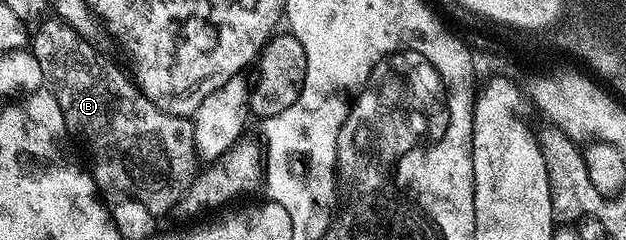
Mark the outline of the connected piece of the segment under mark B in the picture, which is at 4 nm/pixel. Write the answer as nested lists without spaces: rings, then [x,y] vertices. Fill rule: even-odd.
[[[44,19],[38,25],[40,28],[33,32],[29,40],[29,51],[37,58],[41,74],[45,74],[47,89],[53,98],[57,98],[57,106],[61,106],[68,133],[87,144],[91,151],[89,171],[95,177],[96,184],[100,189],[112,188],[119,192],[115,194],[141,202],[156,218],[163,218],[166,212],[174,213],[181,198],[201,172],[199,152],[195,148],[194,123],[186,115],[176,114],[150,100],[132,77],[130,80],[121,69],[95,49],[96,45],[92,41],[81,38],[77,30],[62,20],[50,19]]]

